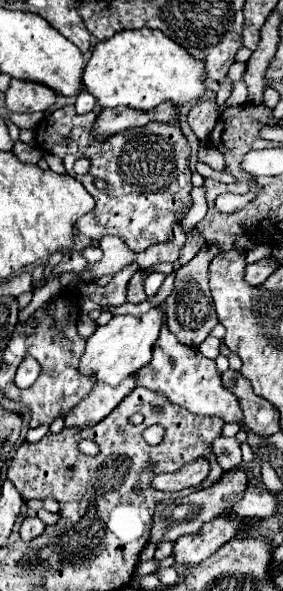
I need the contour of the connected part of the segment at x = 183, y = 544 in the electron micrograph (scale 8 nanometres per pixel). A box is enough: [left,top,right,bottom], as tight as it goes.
[172,514,242,566]

